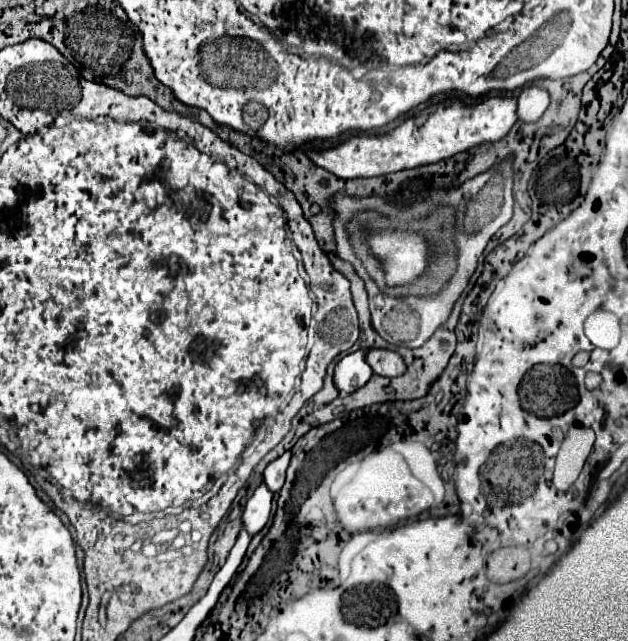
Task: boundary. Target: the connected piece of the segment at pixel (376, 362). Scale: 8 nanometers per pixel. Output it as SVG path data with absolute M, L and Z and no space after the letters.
M374 348L374 350L370 350L366 360L372 366L374 374L380 374L380 376L394 378L394 376L400 376L400 374L406 372L404 358L398 352L388 350L388 348Z

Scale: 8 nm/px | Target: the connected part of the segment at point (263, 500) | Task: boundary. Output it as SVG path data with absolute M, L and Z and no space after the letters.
M262 482L262 486L258 486L258 490L254 490L252 498L246 502L246 508L242 514L242 520L250 536L254 536L266 526L270 516L270 504L272 504L272 494L270 490L266 490L266 484Z

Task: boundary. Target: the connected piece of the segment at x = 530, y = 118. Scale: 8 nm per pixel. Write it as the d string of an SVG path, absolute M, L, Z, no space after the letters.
M538 86L524 88L518 96L518 110L516 110L518 120L526 124L536 122L546 112L548 102L550 102L548 92L544 88L538 88Z

